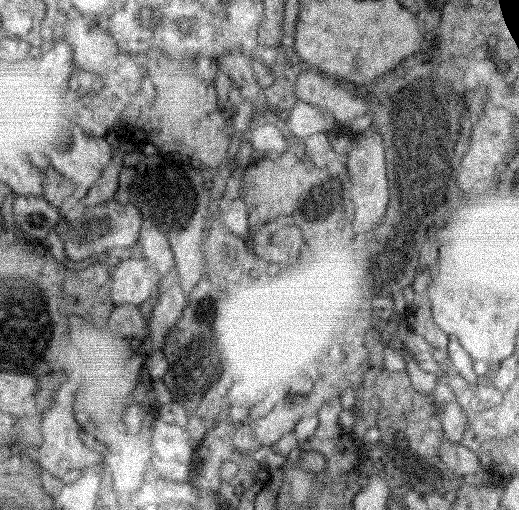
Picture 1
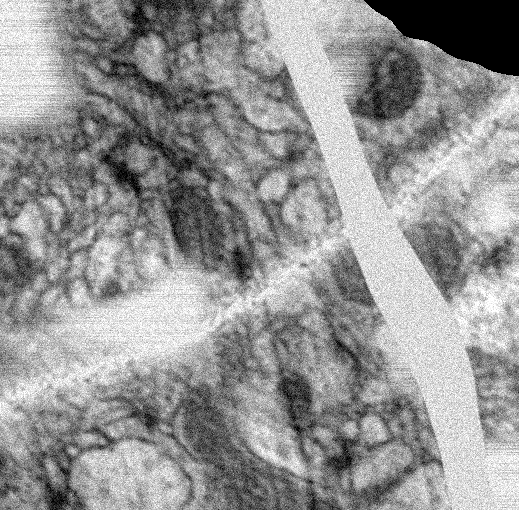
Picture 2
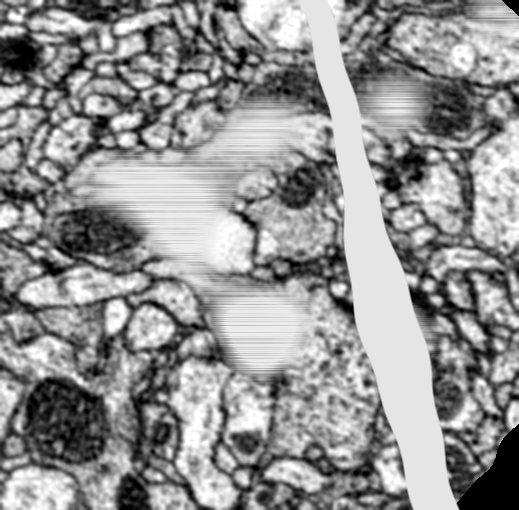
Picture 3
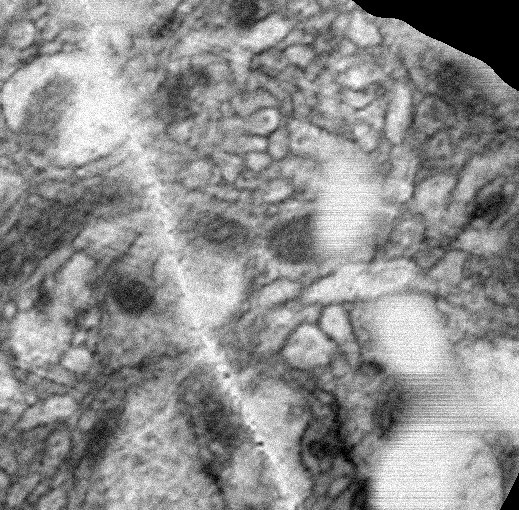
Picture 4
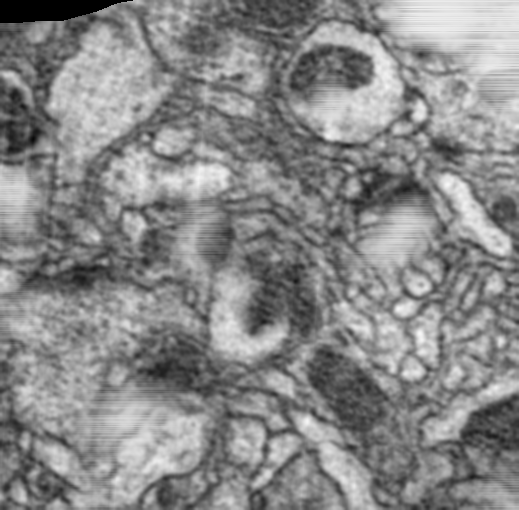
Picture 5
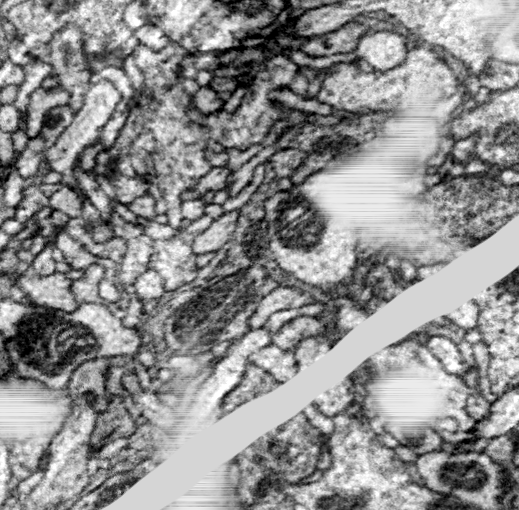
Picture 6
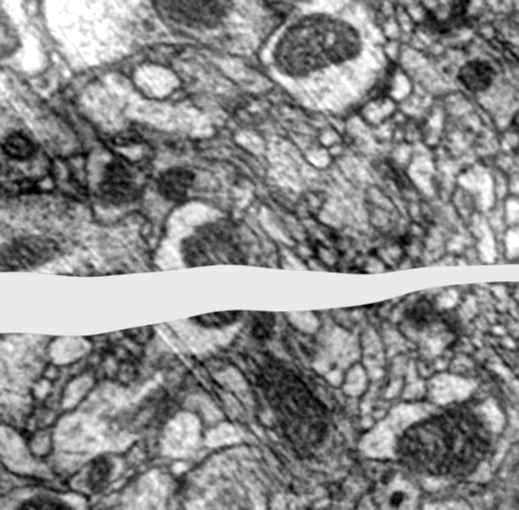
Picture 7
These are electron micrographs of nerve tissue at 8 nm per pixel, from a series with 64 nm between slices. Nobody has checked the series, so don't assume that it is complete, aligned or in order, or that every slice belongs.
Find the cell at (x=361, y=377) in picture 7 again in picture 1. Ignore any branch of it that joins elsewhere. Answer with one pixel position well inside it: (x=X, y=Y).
(x=245, y=442)

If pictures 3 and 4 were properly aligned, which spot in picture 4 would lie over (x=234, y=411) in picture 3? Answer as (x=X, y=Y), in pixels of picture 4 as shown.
(x=257, y=479)

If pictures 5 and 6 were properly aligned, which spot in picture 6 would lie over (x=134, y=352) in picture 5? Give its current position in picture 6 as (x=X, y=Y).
(x=425, y=261)

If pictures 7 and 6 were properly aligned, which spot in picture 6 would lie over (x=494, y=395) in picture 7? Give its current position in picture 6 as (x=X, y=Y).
(x=5, y=292)

